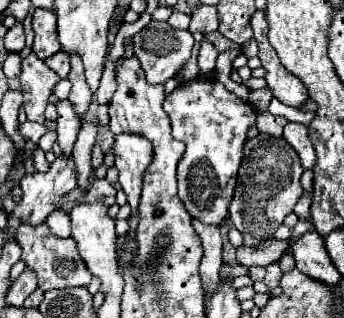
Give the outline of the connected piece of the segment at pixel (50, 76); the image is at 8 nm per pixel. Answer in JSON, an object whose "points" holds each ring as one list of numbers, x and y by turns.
{"points":[[28,54,22,60,22,72,20,72,20,86,24,94,24,108,26,108,26,118,30,122,44,122,44,110,48,104,48,96,52,94,54,84,60,80,46,64,38,58]]}

